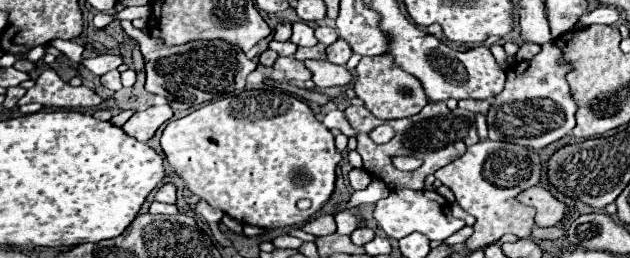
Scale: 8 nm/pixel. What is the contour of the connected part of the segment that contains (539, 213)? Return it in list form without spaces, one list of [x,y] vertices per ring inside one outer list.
[[[530,187],[518,195],[518,201],[536,209],[536,225],[538,227],[552,227],[564,217],[564,203],[560,203],[548,189],[544,187]]]

